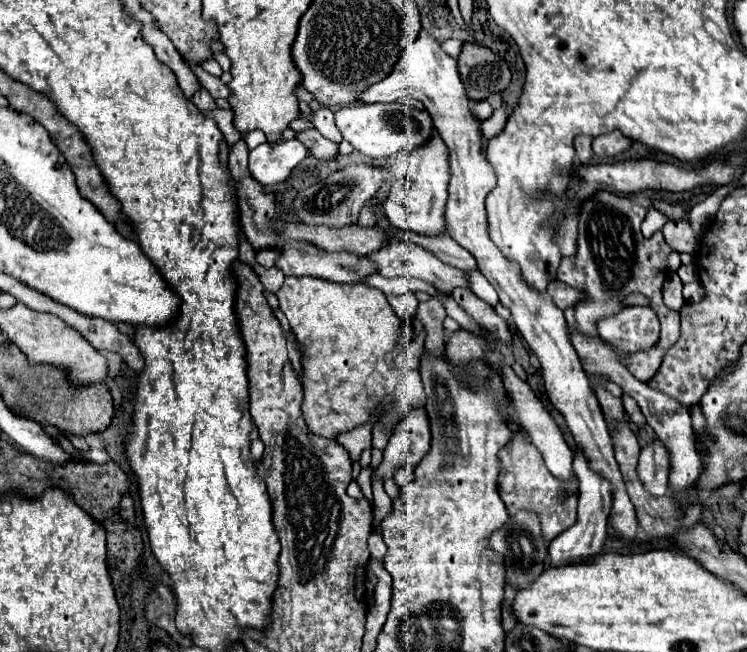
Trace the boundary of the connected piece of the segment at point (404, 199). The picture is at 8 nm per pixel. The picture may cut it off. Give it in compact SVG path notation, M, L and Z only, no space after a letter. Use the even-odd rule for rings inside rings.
M433 134L433 144L425 144L417 152L401 152L391 160L391 180L387 198L383 202L383 210L387 218L415 234L421 236L441 236L449 234L447 218L445 218L445 204L447 204L447 188L449 188L449 152L445 142Z

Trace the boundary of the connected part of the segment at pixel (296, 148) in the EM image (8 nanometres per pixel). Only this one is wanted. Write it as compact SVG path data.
M281 140L273 148L265 142L249 152L249 172L263 186L277 184L307 156L309 152L299 140Z

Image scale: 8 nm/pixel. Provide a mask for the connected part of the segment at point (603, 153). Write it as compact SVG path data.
M613 130L613 132L605 134L605 136L593 138L593 152L599 158L613 160L615 156L623 154L625 150L629 150L629 146L631 146L631 140L627 136L623 136L619 130Z

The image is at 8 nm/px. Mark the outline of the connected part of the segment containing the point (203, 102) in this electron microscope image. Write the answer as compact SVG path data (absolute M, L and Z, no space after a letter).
M199 88L195 92L195 96L191 96L191 102L199 108L199 110L215 110L215 100L211 98L211 94L205 88Z

